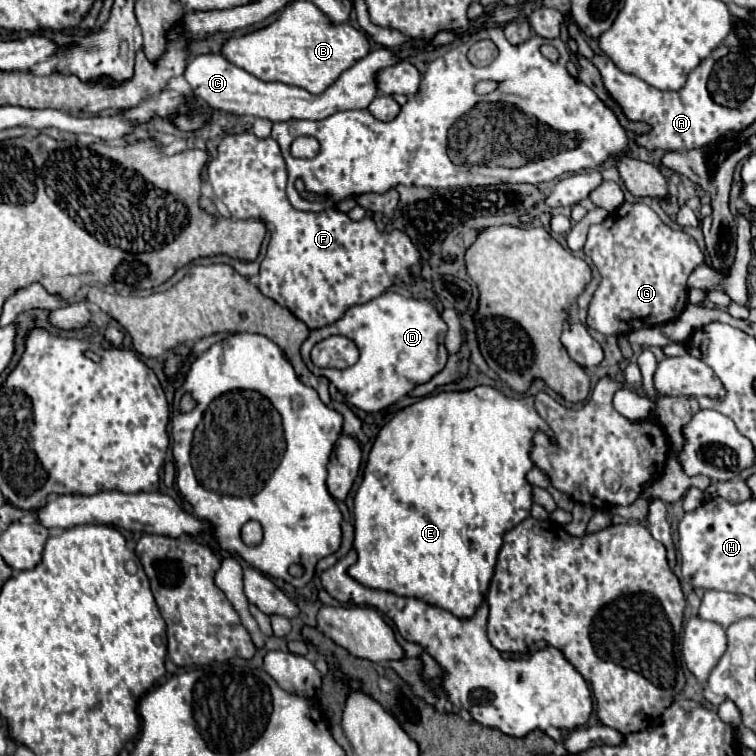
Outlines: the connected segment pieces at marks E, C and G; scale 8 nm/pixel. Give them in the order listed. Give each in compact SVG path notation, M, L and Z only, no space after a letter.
M477 385L477 387L465 389L465 391L443 391L437 395L427 395L423 399L419 399L417 403L397 411L395 417L387 425L383 425L381 431L377 433L375 443L373 443L371 453L369 453L369 459L367 459L367 465L365 465L365 471L363 471L363 481L355 493L355 507L353 507L355 543L353 543L353 547L357 549L359 559L349 569L349 575L365 587L391 591L391 593L401 595L401 597L415 597L415 599L427 601L431 605L437 605L441 609L451 611L459 619L471 617L487 595L491 577L495 573L497 555L499 555L499 549L503 545L505 531L511 531L523 519L527 519L531 515L533 485L527 481L527 473L533 469L533 461L531 461L529 453L533 449L533 435L537 431L543 431L551 443L557 443L549 425L535 411L533 395L523 397L523 399L513 399L513 397L505 397L501 391L497 391L495 387L489 387L489 385Z
M389 49L371 51L367 57L357 61L351 69L347 69L331 87L323 93L313 95L301 87L285 85L285 83L265 83L251 73L243 71L241 67L229 63L223 55L199 55L191 59L185 67L185 79L191 85L197 99L205 101L211 109L233 113L233 115L253 115L265 117L269 121L291 121L291 119L325 119L331 113L345 111L345 109L365 109L377 95L375 87L375 73L383 67L397 63L397 57Z
M623 203L617 211L609 213L609 217L601 225L591 225L587 233L587 241L583 253L595 263L601 273L599 289L589 305L587 325L605 335L631 333L631 329L647 329L659 323L675 321L685 309L685 281L687 277L705 263L705 255L695 243L691 235L685 231L675 231L667 227L657 213L645 203Z

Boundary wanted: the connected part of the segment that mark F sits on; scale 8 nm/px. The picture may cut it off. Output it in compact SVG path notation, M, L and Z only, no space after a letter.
M241 133L241 135L227 135L219 143L219 155L209 161L207 173L209 183L213 185L215 195L227 205L233 219L249 219L257 217L265 223L271 223L275 231L271 233L271 241L267 247L267 255L261 261L261 273L259 273L259 291L279 305L291 309L295 317L299 317L303 323L309 325L309 329L317 329L323 325L329 325L331 321L337 321L347 311L347 305L357 305L363 301L371 301L371 297L377 297L387 287L395 283L395 279L401 279L405 283L413 283L413 277L409 275L409 267L419 263L419 253L415 253L415 247L411 245L411 239L403 231L393 233L379 233L375 227L375 221L371 217L363 217L361 221L351 221L345 213L331 209L309 213L299 211L291 207L285 195L287 185L287 171L285 161L281 157L279 145L275 139L257 139L253 133Z

